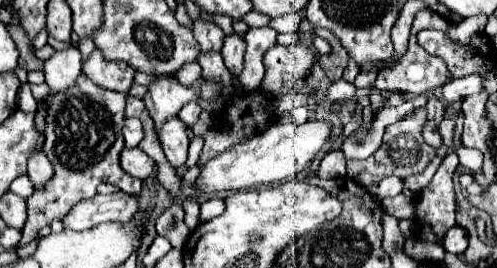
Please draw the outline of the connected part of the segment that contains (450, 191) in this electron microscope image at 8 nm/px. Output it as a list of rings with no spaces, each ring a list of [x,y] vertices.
[[[452,151],[440,163],[432,181],[422,189],[420,199],[416,199],[418,213],[424,213],[422,223],[432,225],[434,235],[430,235],[430,239],[436,243],[442,243],[446,231],[456,225],[458,203],[452,181],[456,169],[458,169],[458,155],[456,151]]]

